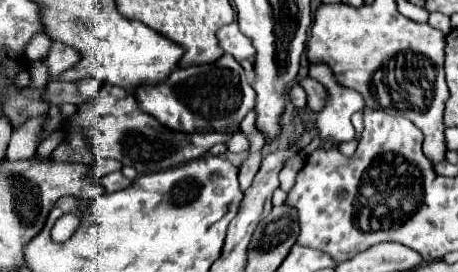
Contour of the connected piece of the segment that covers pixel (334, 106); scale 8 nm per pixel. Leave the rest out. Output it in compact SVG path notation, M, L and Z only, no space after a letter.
M309 63L309 77L319 81L327 91L327 103L317 113L317 129L323 141L327 137L333 137L335 143L353 139L355 129L351 125L351 115L365 107L363 97L357 91L339 85L327 63Z

